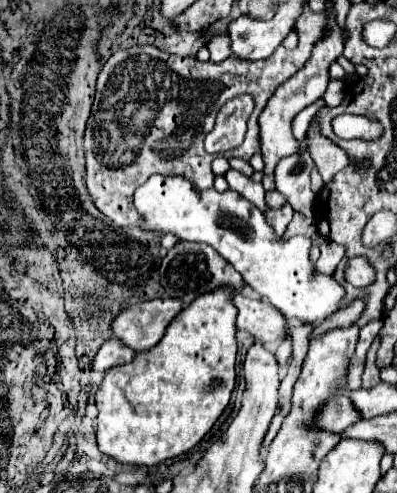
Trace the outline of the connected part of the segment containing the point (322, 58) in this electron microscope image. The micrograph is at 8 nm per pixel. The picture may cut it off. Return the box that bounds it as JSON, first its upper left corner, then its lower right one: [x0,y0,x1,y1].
[260,17,342,191]

